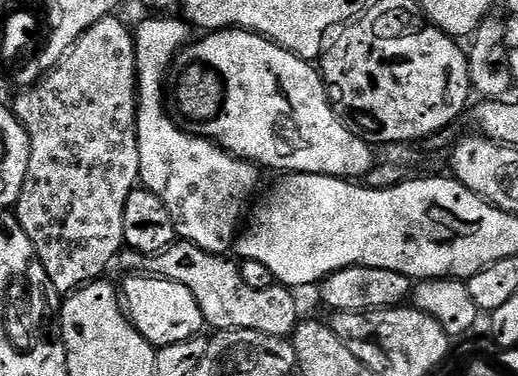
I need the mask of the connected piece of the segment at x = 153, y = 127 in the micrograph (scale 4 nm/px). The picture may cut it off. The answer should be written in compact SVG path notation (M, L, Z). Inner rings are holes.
M150 16L147 22L139 24L138 30L136 26L133 31L138 74L138 176L145 189L164 200L174 233L181 241L196 244L196 248L204 248L204 252L209 254L225 255L233 247L244 215L255 197L260 170L255 163L237 158L209 138L187 134L170 119L164 101L164 83L170 63L175 54L187 45L192 30L181 17L166 17L170 16Z

